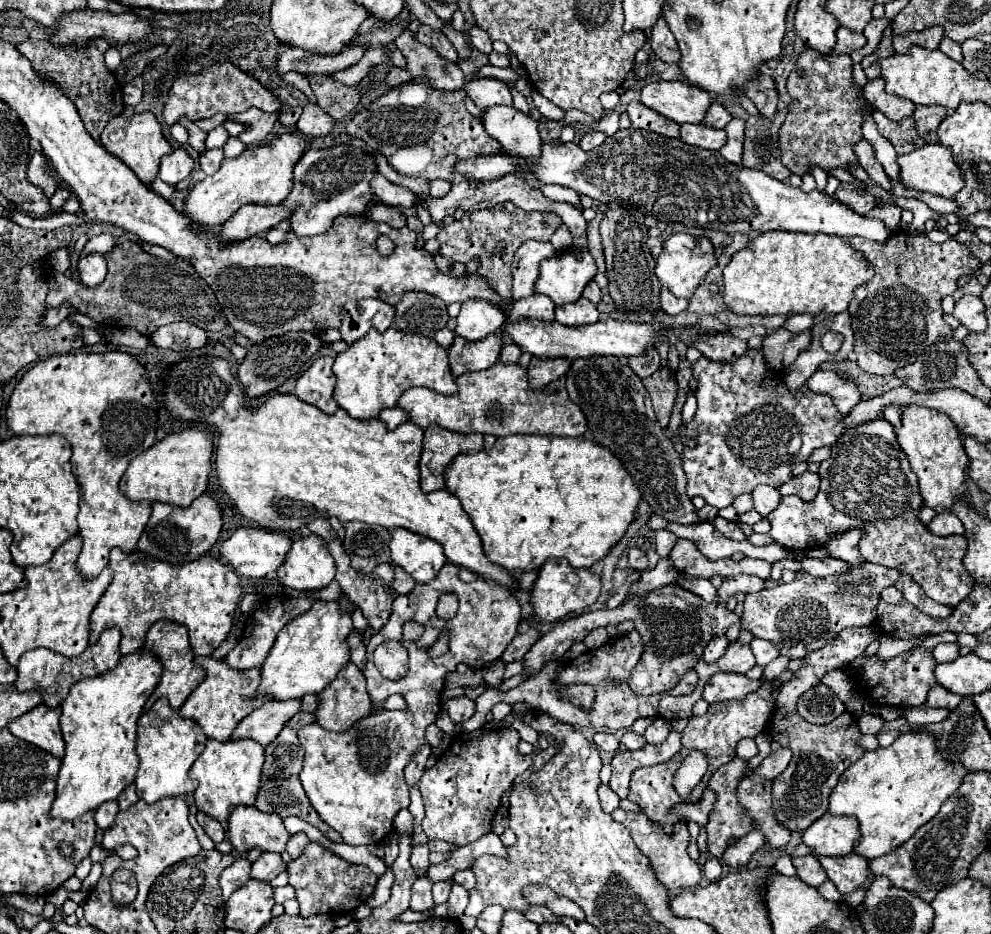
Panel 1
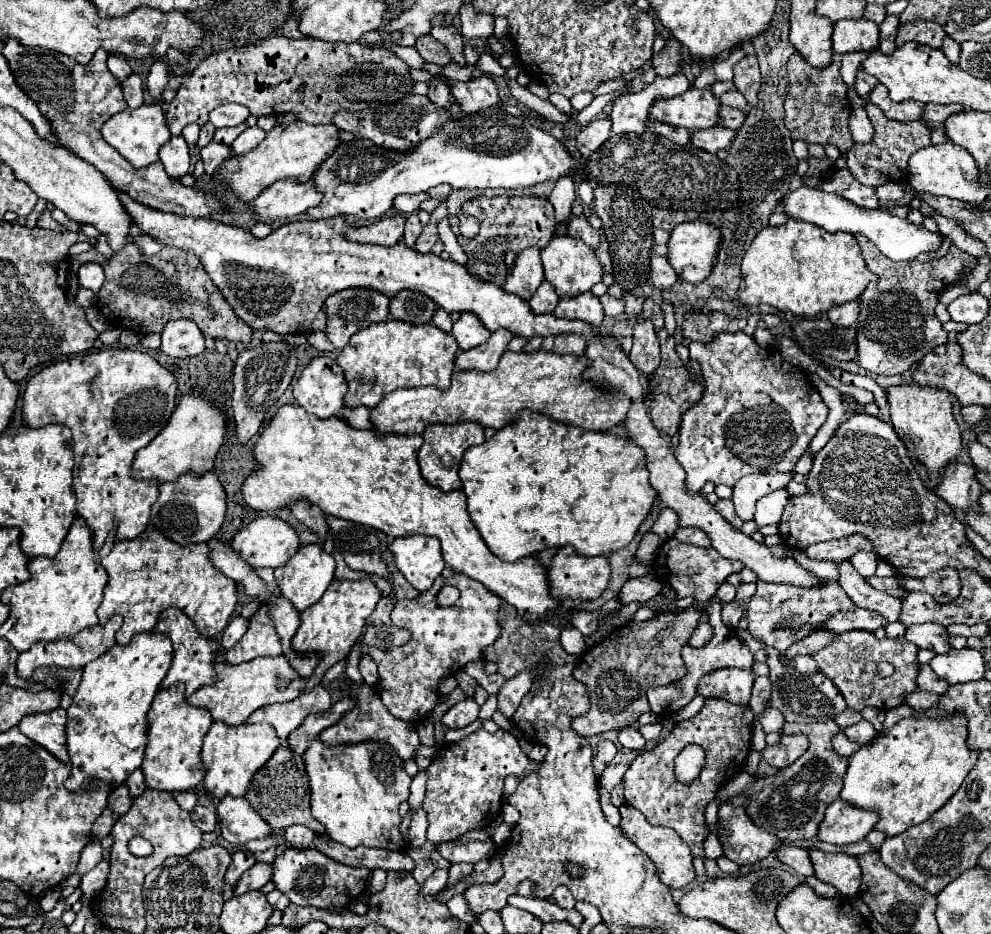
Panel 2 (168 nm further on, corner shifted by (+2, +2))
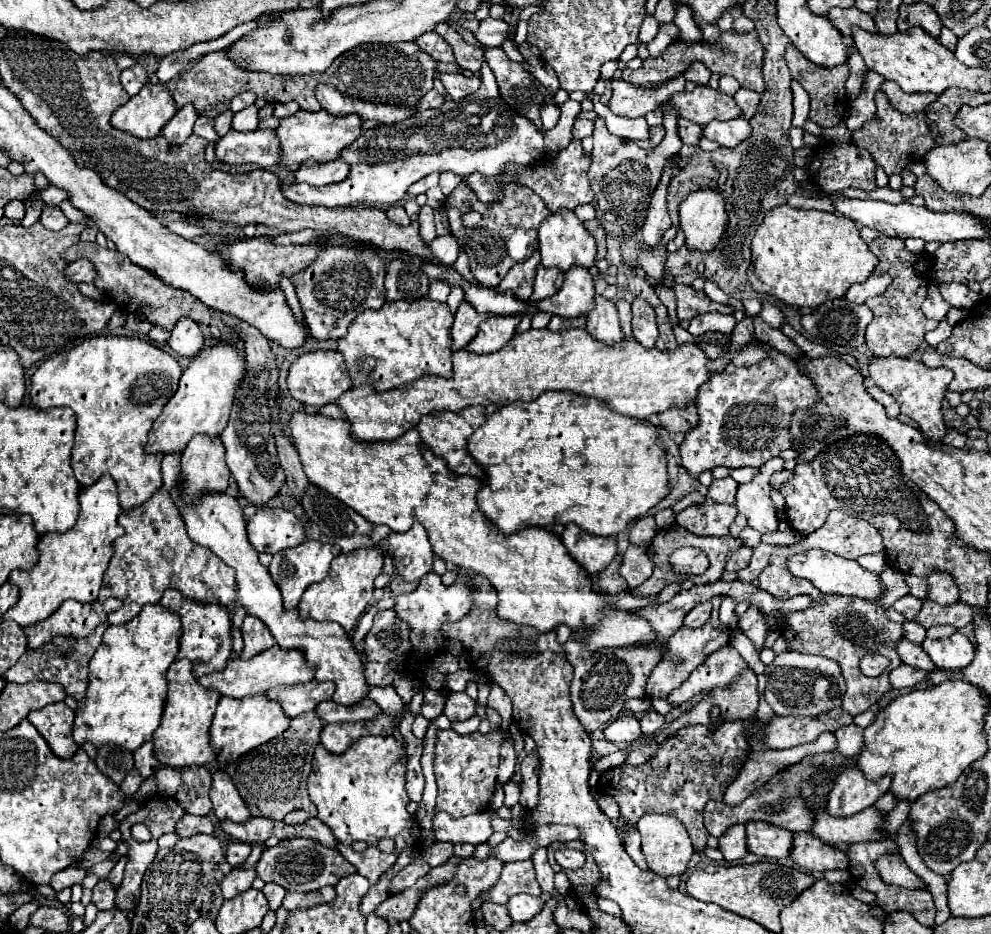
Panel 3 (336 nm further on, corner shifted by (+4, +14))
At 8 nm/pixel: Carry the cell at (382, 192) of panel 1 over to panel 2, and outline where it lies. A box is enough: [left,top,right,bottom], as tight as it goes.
[395,193,429,215]

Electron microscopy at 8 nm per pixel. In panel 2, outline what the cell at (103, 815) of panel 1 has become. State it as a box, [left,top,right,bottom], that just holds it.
[109,783,133,813]

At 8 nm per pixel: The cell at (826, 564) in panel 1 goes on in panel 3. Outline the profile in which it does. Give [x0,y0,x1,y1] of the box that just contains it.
[895,595,921,619]

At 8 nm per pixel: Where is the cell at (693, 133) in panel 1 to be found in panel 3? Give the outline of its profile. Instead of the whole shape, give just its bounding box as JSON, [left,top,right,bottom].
[703,117,751,147]

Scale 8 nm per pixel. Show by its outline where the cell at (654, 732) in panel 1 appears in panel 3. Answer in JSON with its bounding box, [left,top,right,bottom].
[641,711,665,735]

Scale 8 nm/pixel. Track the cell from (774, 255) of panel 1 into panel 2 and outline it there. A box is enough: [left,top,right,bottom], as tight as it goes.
[739,219,877,317]

